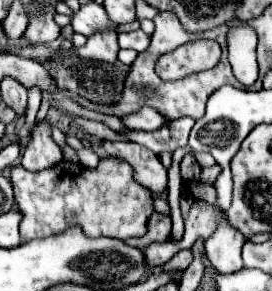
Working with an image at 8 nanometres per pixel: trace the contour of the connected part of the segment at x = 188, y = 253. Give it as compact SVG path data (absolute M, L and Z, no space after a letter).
M183 249L179 251L171 261L167 261L163 265L163 271L173 271L173 269L185 269L187 265L191 265L193 261L193 251L191 249Z

